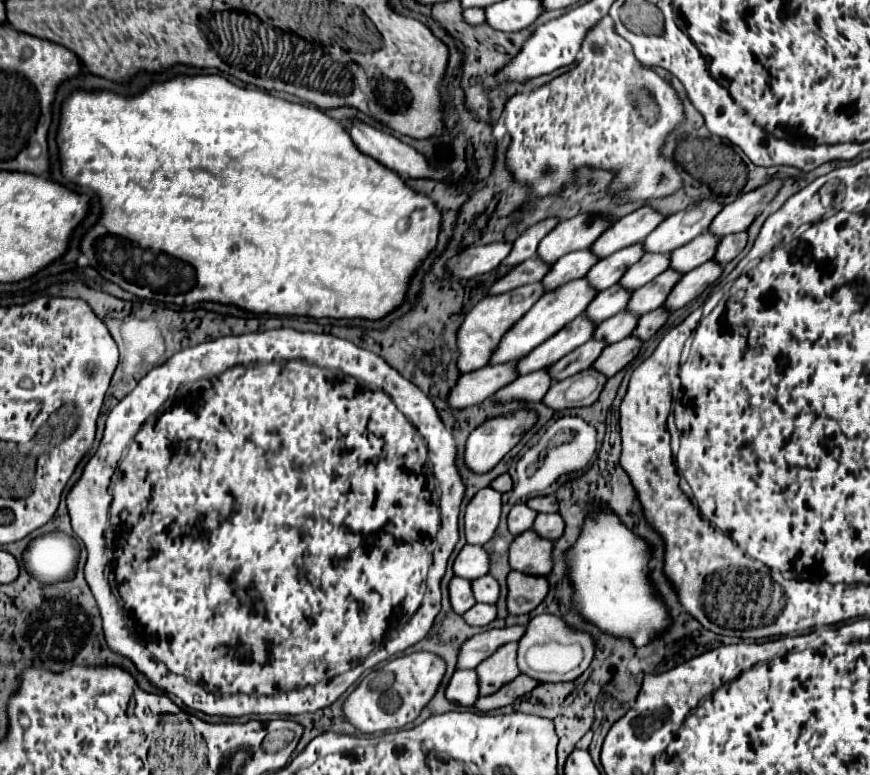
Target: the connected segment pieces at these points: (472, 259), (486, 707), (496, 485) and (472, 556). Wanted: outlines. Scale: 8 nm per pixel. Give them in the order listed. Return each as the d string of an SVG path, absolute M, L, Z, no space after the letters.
M492 243L482 247L470 247L448 261L448 271L460 279L472 279L484 275L500 265L500 261L510 253L512 243Z
M520 675L514 681L502 685L502 689L498 689L498 693L492 693L492 695L486 695L486 697L478 697L474 707L478 711L492 711L492 709L498 709L498 707L504 707L504 705L512 705L518 697L530 693L536 685L538 685L538 681L534 681L532 677Z
M502 473L502 475L498 475L498 477L490 483L490 487L496 489L498 493L506 493L506 491L512 489L512 479L510 479L508 473Z
M464 545L454 559L454 575L464 579L476 579L488 573L488 553L480 545Z

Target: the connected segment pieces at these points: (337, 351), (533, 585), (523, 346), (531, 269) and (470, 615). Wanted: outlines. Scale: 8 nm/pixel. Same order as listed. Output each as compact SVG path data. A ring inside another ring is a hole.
M272 329L220 337L176 353L142 377L136 389L110 411L98 451L66 497L72 529L86 545L88 559L84 575L100 607L106 643L112 651L132 659L138 671L168 695L176 695L184 705L206 715L300 715L332 705L366 669L372 669L380 661L408 649L418 639L424 639L434 617L440 613L440 579L458 541L458 511L464 497L464 485L456 471L454 457L456 445L452 431L442 425L432 401L380 355L330 333ZM438 511L442 527L438 525ZM158 661L162 661L166 669L158 667Z
M510 571L506 581L508 581L506 605L508 605L510 615L530 613L544 601L544 597L548 593L546 577L534 577L534 575L526 575L520 571ZM516 597L524 597L524 603L518 605Z
M576 279L576 281L570 281L562 287L558 287L556 291L550 291L550 293L544 293L534 305L532 309L516 321L516 325L506 333L502 335L502 341L498 343L498 349L494 349L488 365L496 365L496 363L506 363L506 361L518 361L522 357L526 357L534 347L538 347L540 343L544 343L546 339L550 339L554 333L558 333L564 325L568 325L574 317L582 315L588 307L588 303L594 299L596 291L586 283L586 279Z
M532 257L520 265L516 265L510 273L506 273L502 279L498 279L490 289L488 289L488 295L500 295L500 293L506 293L510 289L516 289L516 287L522 287L522 285L528 285L528 283L536 283L540 281L546 271L550 269L550 265L544 265L540 259Z
M476 603L462 617L464 617L464 621L468 625L482 627L482 625L488 625L496 617L496 607L494 605L486 605L486 603Z

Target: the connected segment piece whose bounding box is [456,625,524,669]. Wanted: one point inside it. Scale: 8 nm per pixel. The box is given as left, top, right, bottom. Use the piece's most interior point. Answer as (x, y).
(474, 650)

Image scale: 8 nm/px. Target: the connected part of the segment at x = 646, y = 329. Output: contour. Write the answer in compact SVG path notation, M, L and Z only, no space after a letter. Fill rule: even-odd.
M656 309L656 311L650 311L650 313L642 315L638 319L638 325L636 325L632 337L638 337L640 341L648 341L664 325L666 317L668 317L668 313L664 309Z

